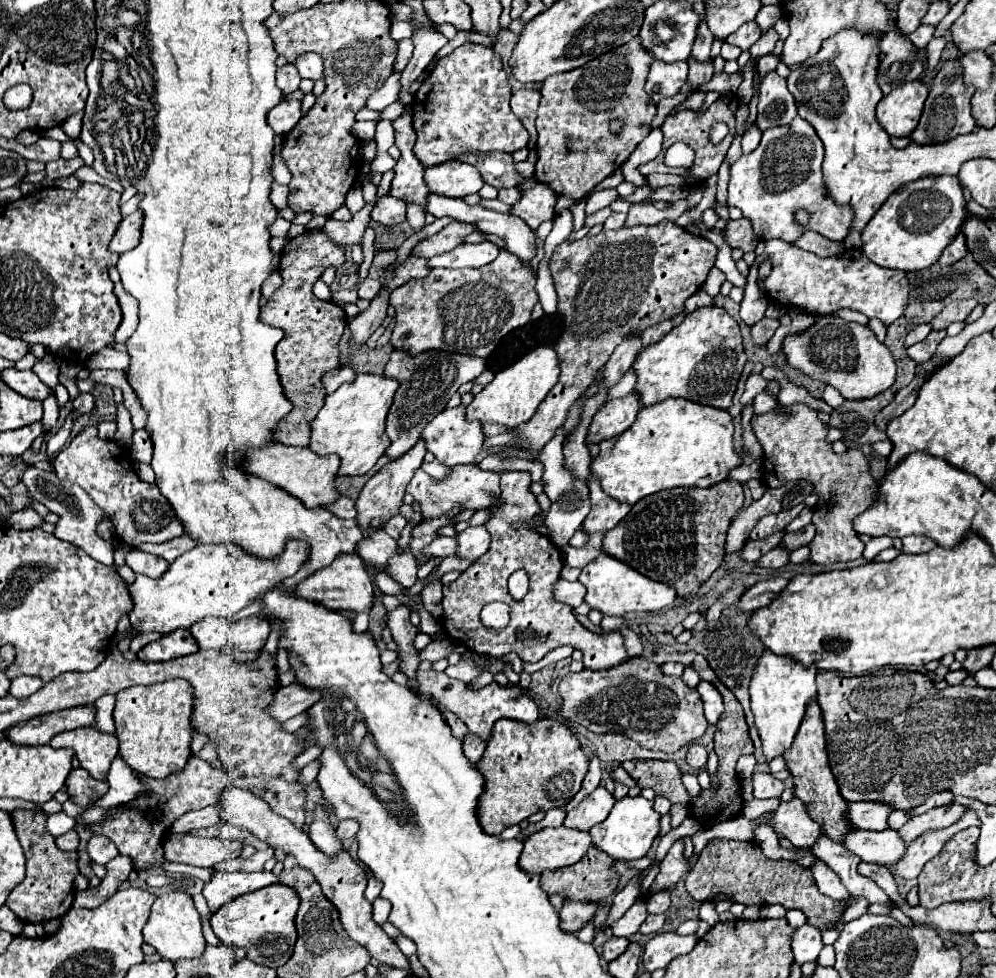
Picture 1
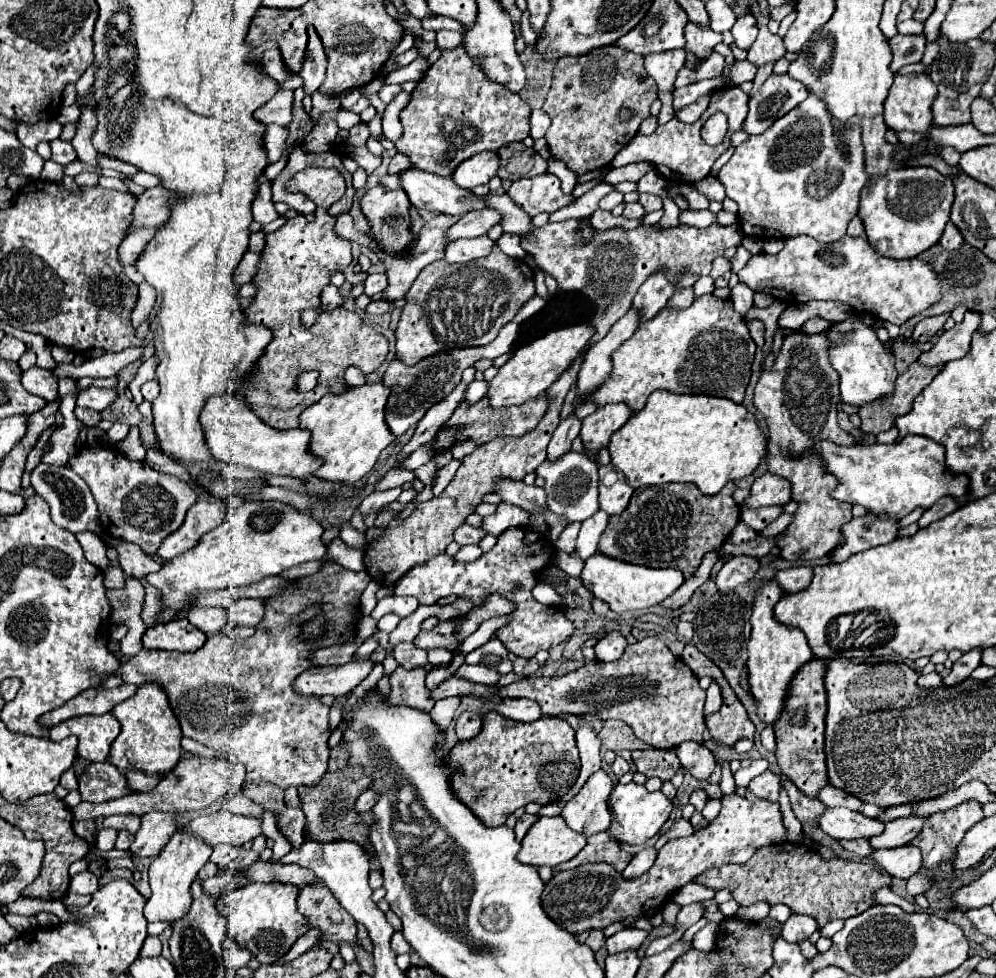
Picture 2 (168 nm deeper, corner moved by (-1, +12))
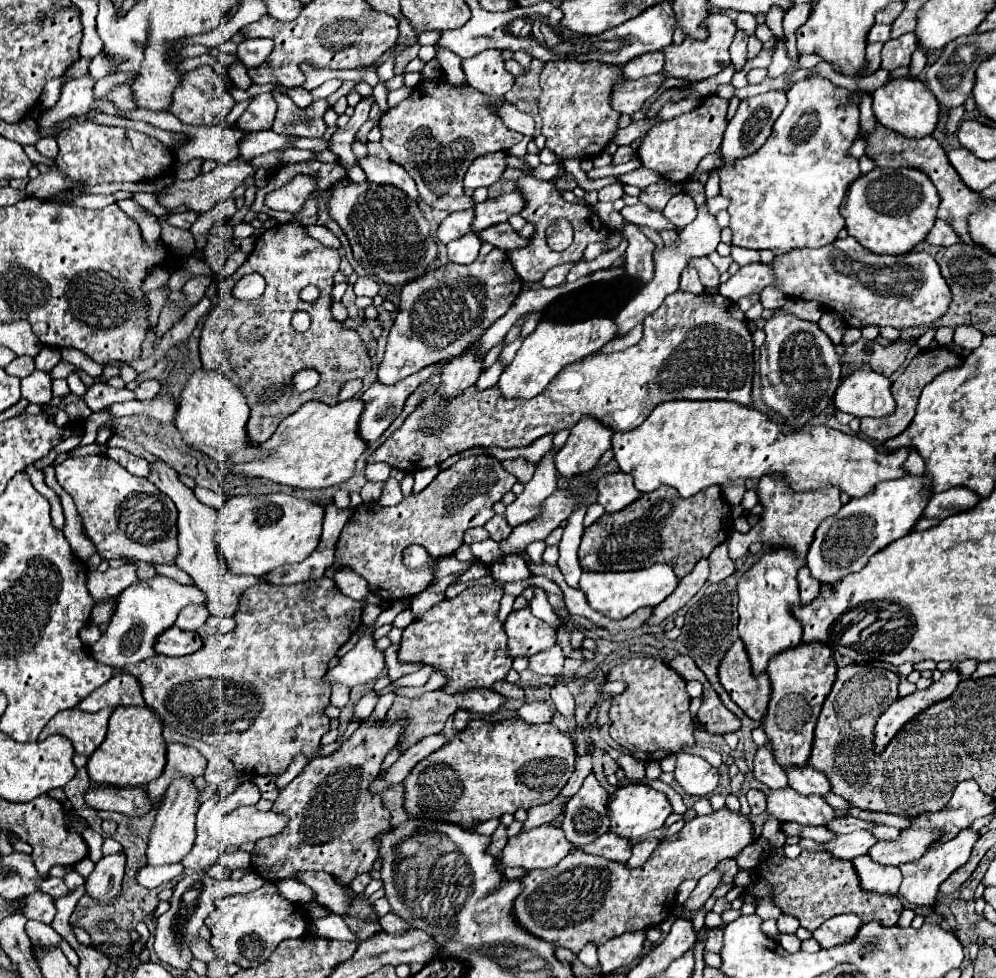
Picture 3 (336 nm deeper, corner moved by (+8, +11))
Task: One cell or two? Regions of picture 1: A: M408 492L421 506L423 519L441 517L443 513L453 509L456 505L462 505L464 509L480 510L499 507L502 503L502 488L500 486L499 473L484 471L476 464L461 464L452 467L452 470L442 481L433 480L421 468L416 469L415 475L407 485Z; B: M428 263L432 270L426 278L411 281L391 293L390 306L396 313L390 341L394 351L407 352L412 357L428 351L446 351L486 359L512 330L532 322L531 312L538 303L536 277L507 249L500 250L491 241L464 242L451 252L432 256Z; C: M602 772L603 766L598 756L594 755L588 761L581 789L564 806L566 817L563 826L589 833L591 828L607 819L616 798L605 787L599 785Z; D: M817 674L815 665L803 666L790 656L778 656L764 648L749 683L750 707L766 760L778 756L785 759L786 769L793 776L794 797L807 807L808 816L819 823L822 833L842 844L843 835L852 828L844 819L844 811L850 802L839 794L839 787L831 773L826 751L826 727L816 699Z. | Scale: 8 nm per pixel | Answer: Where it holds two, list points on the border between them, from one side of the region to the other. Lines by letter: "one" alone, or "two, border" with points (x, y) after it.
A: one
B: two, border (500, 250), (489, 263), (480, 267), (456, 269), (445, 267), (431, 268)
C: two, border (599, 786), (582, 800), (566, 813)
D: two, border (815, 697), (806, 704), (802, 720), (790, 745), (782, 755)

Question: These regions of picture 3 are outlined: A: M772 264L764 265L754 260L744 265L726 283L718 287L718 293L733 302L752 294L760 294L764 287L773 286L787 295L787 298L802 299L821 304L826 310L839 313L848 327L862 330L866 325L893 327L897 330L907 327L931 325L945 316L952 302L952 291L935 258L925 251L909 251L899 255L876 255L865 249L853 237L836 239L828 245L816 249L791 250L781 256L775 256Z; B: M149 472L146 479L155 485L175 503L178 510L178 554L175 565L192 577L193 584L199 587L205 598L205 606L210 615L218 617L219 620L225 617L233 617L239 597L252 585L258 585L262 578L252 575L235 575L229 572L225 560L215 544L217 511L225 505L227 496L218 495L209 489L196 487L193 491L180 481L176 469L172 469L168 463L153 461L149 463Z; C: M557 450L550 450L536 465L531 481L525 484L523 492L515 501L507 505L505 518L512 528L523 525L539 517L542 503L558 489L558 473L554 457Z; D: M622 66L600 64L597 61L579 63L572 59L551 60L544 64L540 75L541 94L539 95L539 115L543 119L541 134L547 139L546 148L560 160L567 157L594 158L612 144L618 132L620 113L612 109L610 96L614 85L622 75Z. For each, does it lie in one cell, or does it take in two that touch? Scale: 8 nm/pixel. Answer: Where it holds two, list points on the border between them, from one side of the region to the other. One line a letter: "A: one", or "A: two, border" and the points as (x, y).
A: one
B: two, border (193, 491), (192, 493), (199, 500), (217, 510)
C: one
D: one

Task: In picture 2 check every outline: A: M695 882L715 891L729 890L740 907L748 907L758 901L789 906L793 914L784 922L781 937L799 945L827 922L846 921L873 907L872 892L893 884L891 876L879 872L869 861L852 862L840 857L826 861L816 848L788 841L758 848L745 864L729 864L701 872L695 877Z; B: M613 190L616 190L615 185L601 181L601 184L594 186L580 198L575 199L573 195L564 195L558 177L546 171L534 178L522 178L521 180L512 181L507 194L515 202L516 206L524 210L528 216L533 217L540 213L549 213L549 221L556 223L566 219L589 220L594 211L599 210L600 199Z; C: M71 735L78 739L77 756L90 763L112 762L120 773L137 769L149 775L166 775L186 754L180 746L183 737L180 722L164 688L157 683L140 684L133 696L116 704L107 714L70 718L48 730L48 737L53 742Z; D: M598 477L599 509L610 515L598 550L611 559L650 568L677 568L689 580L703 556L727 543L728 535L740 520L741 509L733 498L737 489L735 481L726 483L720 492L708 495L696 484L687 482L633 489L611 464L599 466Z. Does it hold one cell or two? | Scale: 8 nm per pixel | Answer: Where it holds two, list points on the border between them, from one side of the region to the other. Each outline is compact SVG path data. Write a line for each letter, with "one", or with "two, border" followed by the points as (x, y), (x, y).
A: two, border (793, 913), (810, 915), (819, 928)
B: two, border (575, 199), (562, 206), (549, 213)
C: two, border (110, 713), (118, 722), (120, 730), (110, 744), (108, 760)
D: two, border (634, 489), (624, 509), (618, 514), (610, 516)

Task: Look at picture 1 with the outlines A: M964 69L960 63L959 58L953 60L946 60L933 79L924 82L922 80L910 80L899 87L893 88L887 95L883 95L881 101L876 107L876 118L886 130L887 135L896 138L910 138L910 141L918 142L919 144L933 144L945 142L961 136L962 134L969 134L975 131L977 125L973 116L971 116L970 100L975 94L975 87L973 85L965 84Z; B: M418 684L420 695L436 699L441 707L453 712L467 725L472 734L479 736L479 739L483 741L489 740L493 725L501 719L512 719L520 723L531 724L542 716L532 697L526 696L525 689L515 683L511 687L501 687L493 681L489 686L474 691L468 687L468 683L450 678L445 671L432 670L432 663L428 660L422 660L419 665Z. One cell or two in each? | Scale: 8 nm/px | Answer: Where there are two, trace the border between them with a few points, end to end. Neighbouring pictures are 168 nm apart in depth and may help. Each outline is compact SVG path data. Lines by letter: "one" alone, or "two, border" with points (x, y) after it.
A: two, border (928, 83), (928, 94), (923, 102), (918, 123), (911, 132), (910, 137)
B: one

